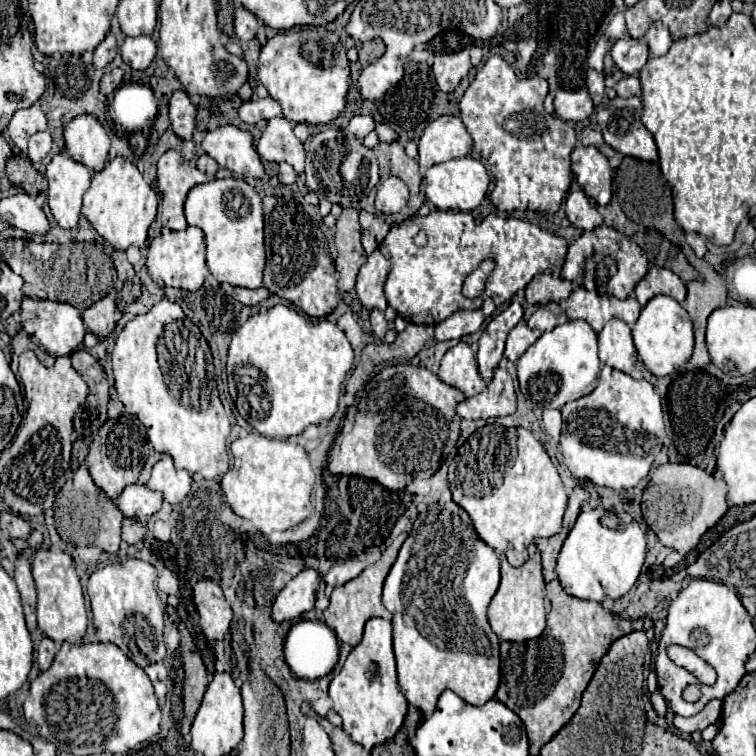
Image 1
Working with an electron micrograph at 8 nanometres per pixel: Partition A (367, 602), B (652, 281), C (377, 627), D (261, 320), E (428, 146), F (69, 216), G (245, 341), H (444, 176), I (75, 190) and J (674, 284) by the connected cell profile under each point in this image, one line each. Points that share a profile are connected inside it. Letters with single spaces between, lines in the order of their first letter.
A
B J
C
D G
E
F I
H

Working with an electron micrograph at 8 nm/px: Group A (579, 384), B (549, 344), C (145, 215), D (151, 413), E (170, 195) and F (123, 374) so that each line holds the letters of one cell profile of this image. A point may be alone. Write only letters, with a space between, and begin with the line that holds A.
A B
C
D F
E

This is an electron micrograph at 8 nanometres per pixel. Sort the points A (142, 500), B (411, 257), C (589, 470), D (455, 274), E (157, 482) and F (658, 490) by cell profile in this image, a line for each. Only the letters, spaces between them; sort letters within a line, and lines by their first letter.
A
B D
C
E
F

